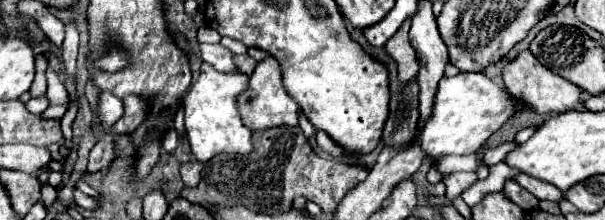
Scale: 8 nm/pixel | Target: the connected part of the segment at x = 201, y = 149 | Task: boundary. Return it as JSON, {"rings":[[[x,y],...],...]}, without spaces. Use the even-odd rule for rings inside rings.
{"rings":[[[202,64],[202,72],[196,84],[192,84],[190,92],[184,96],[184,114],[186,114],[186,138],[194,156],[200,162],[212,160],[220,152],[242,154],[252,152],[252,132],[244,126],[242,116],[236,108],[236,100],[240,92],[246,90],[248,76],[244,74],[222,74],[214,70],[210,64]]]}

